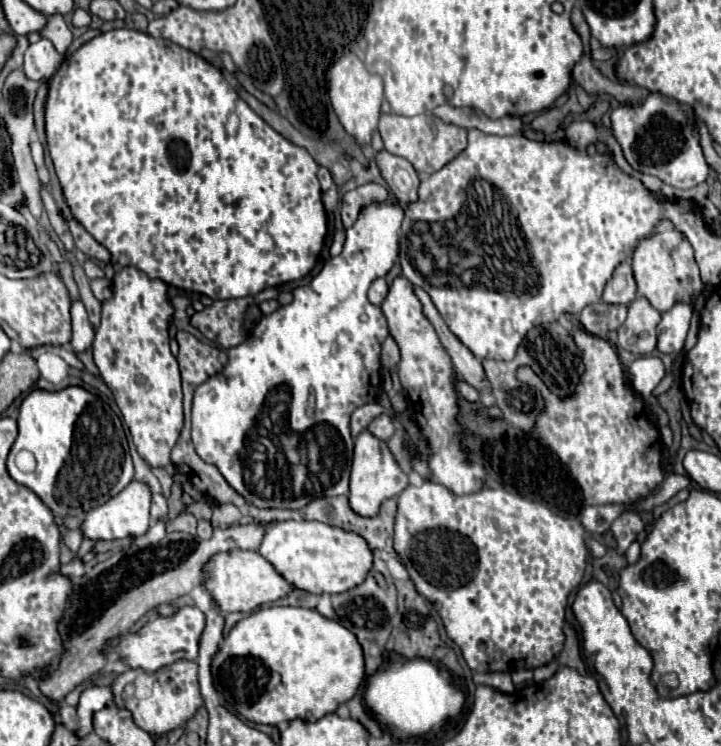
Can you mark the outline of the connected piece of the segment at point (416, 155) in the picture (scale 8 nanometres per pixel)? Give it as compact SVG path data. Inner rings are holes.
M381 114L377 130L383 138L385 150L391 154L407 158L417 174L433 174L445 166L445 162L453 160L467 142L467 130L459 128L455 124L445 124L439 118L427 118L427 116L397 116L397 114Z

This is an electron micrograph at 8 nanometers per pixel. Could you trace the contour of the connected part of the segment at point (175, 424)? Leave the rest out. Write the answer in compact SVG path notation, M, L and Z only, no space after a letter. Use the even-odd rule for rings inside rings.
M125 266L113 278L113 296L103 302L101 326L95 332L93 358L99 366L103 382L113 390L115 402L129 426L139 456L151 464L151 468L171 464L171 450L179 438L183 426L183 394L177 360L169 350L169 320L173 318L173 306L167 300L167 284L157 278L149 278L145 272Z

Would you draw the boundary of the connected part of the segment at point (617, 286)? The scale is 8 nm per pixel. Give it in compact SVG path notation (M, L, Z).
M621 262L615 268L611 280L605 286L603 300L607 304L623 304L623 306L629 306L629 302L635 296L637 296L637 286L635 286L635 280L633 280L633 270L631 270L629 262Z

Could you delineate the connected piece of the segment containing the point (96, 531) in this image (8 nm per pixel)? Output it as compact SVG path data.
M129 482L117 496L105 504L89 510L83 520L83 536L91 540L117 540L117 538L137 538L149 530L149 506L151 506L151 488L145 482Z

